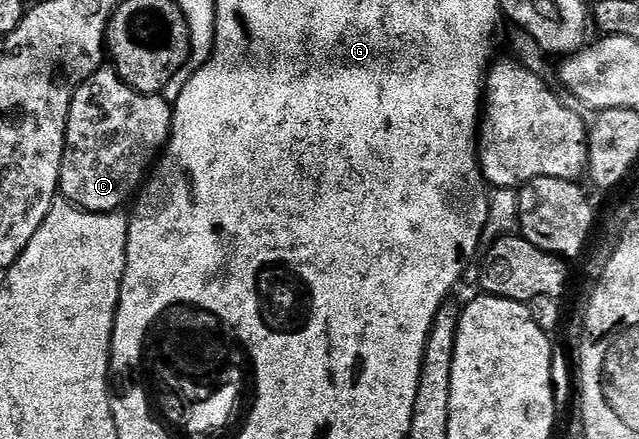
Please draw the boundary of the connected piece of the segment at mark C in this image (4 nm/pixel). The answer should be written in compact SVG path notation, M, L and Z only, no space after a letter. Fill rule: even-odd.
M101 66L87 82L78 86L72 99L72 113L68 115L68 133L60 171L59 195L74 207L87 212L121 211L125 207L123 204L127 205L145 183L154 161L167 145L171 132L172 104L163 95L135 92L111 67Z

